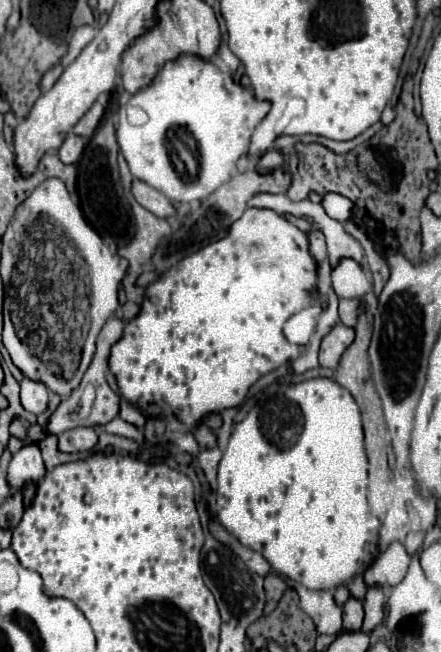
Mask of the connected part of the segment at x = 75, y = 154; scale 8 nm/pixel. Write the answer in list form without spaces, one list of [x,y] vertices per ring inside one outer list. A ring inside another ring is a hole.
[[[73,132],[67,134],[63,146],[59,148],[59,158],[63,160],[63,164],[75,164],[79,160],[79,156],[83,154],[85,148],[85,140]]]

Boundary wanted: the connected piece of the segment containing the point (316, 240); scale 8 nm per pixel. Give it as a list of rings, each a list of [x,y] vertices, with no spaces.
[[[317,228],[309,232],[309,252],[317,262],[325,260],[325,238],[323,238],[323,232],[319,232]]]

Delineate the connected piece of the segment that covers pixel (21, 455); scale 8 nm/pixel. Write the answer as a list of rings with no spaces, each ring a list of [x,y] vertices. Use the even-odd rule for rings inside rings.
[[[35,444],[23,446],[9,462],[7,468],[7,482],[11,484],[11,488],[23,490],[23,486],[27,482],[37,484],[43,476],[45,476],[45,464],[41,458],[41,452]]]

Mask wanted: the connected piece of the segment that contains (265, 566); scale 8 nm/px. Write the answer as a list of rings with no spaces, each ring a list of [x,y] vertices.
[[[249,552],[249,554],[251,554],[251,556],[249,556],[249,560],[245,562],[245,564],[247,564],[247,568],[249,568],[251,572],[259,574],[259,576],[267,576],[267,574],[271,572],[269,562],[267,562],[259,552]]]

